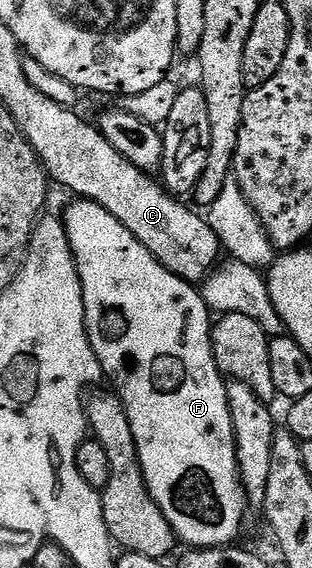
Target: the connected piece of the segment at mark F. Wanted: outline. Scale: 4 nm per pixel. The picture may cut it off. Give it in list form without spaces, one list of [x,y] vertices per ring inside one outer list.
[[[81,197],[75,198],[73,202],[74,204],[67,209],[66,215],[64,214],[64,222],[66,236],[72,245],[76,269],[80,273],[82,300],[86,314],[86,332],[90,338],[92,349],[102,366],[103,376],[108,383],[110,379],[109,386],[114,394],[120,397],[120,401],[128,413],[128,421],[132,425],[132,437],[136,441],[136,449],[148,493],[152,497],[152,501],[156,501],[156,505],[160,505],[160,513],[164,513],[164,517],[168,517],[168,525],[172,525],[175,536],[181,542],[183,539],[187,548],[231,546],[237,540],[234,538],[242,531],[242,522],[246,519],[248,504],[236,457],[232,413],[228,409],[228,393],[226,392],[227,380],[216,365],[216,357],[212,349],[212,337],[210,336],[212,312],[202,300],[202,292],[195,284],[184,281],[180,277],[176,277],[176,273],[164,269],[164,265],[160,265],[160,261],[156,261],[156,257],[152,257],[152,253],[148,253],[148,249],[144,249],[144,245],[140,245],[140,241],[136,241],[136,237],[132,237],[132,233],[128,233],[128,229],[124,229],[124,225],[120,225],[120,221],[116,221],[116,217],[112,217],[112,213],[108,213],[108,209],[104,209],[98,203],[93,203],[90,199]]]

